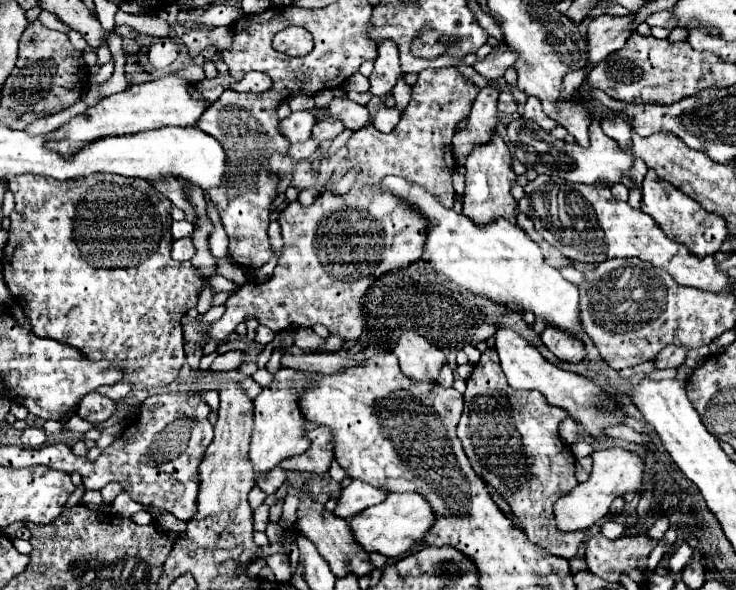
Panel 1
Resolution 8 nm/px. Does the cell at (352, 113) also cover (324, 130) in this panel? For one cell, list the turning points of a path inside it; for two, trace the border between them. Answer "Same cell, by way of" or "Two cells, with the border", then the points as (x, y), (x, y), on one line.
Two cells, with the border (316, 122), (324, 121), (325, 119), (331, 118), (337, 120), (338, 122), (341, 122), (346, 128)

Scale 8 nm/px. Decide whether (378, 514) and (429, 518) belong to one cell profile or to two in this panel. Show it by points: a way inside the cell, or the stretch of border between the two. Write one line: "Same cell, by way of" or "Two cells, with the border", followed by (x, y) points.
Same cell, by way of (387, 518)

